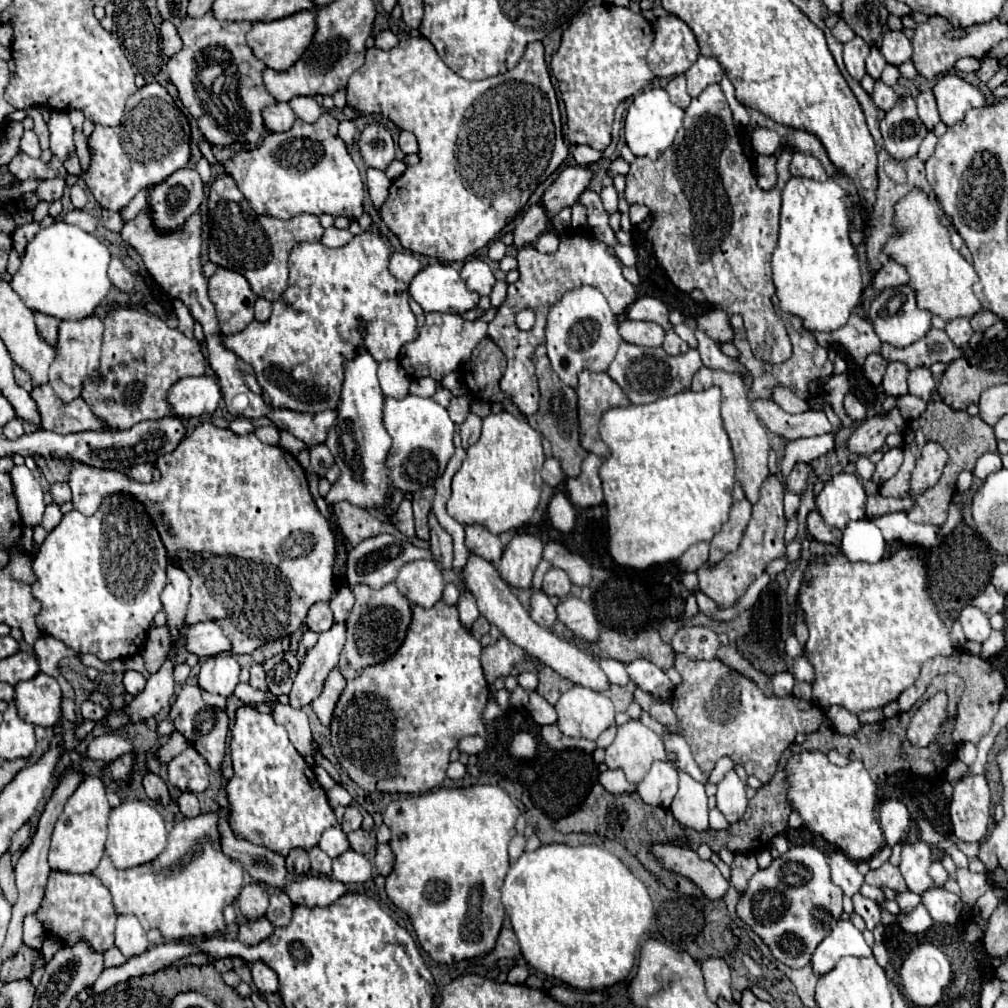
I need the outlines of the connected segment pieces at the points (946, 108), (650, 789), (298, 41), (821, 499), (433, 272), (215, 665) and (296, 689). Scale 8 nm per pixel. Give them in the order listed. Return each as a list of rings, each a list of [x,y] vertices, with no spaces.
[[[954,73],[944,75],[936,81],[934,95],[938,101],[940,119],[946,125],[954,125],[962,121],[968,109],[988,107],[986,95],[978,87],[972,87],[968,81],[960,79]]]
[[[654,761],[642,783],[638,785],[638,795],[648,805],[670,807],[678,791],[678,771],[670,761]]]
[[[298,11],[294,15],[276,19],[276,21],[256,21],[252,25],[252,31],[248,33],[248,43],[254,51],[254,55],[258,55],[258,59],[262,59],[270,69],[274,71],[286,71],[288,67],[292,67],[300,55],[306,51],[306,47],[312,43],[312,37],[316,33],[316,17],[312,11]]]
[[[834,475],[816,497],[816,509],[830,527],[844,529],[848,521],[864,519],[866,491],[856,475]]]
[[[448,263],[422,267],[408,285],[410,297],[426,311],[462,315],[478,305],[478,295],[466,291],[458,271]]]
[[[222,653],[202,663],[202,669],[198,673],[198,685],[210,693],[230,697],[234,687],[238,685],[238,673],[240,665],[236,657],[230,653]]]
[[[332,625],[330,631],[320,633],[318,643],[308,651],[300,665],[290,691],[290,705],[304,707],[310,705],[324,689],[328,673],[338,665],[338,655],[346,641],[346,625]]]

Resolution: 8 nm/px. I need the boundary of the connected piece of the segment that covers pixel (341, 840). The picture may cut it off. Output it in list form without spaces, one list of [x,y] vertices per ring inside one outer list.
[[[330,827],[322,833],[322,839],[320,839],[318,847],[334,859],[334,857],[342,855],[346,849],[350,849],[350,843],[346,839],[346,833],[340,827]]]

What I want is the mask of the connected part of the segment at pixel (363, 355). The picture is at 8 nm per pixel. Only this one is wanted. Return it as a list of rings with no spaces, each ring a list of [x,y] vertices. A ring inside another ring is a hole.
[[[356,351],[356,355],[352,359],[344,361],[344,383],[342,383],[342,399],[338,405],[338,419],[334,423],[334,427],[330,427],[328,431],[328,439],[326,439],[326,447],[332,451],[332,455],[336,457],[336,465],[340,467],[340,479],[336,485],[332,485],[332,489],[328,491],[328,495],[324,497],[328,505],[340,503],[340,501],[350,501],[352,505],[358,505],[362,509],[368,507],[386,507],[388,497],[390,497],[390,489],[392,483],[388,479],[386,471],[386,455],[388,449],[392,445],[392,439],[382,423],[382,403],[384,403],[384,395],[378,383],[378,375],[376,375],[378,363],[374,361],[374,357],[368,351]],[[336,427],[348,427],[348,433],[354,437],[356,441],[356,453],[358,453],[358,465],[350,465],[344,457],[342,457],[342,445],[340,445],[340,431]]]

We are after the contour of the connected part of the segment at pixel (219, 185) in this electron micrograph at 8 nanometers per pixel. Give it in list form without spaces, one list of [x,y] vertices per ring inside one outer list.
[[[220,175],[210,185],[210,247],[208,257],[212,263],[242,273],[252,291],[258,297],[268,301],[276,301],[284,289],[288,287],[288,253],[294,245],[304,241],[320,241],[322,239],[322,225],[316,215],[302,213],[292,219],[276,219],[270,215],[258,215],[246,197],[238,191],[234,179],[230,175]]]

